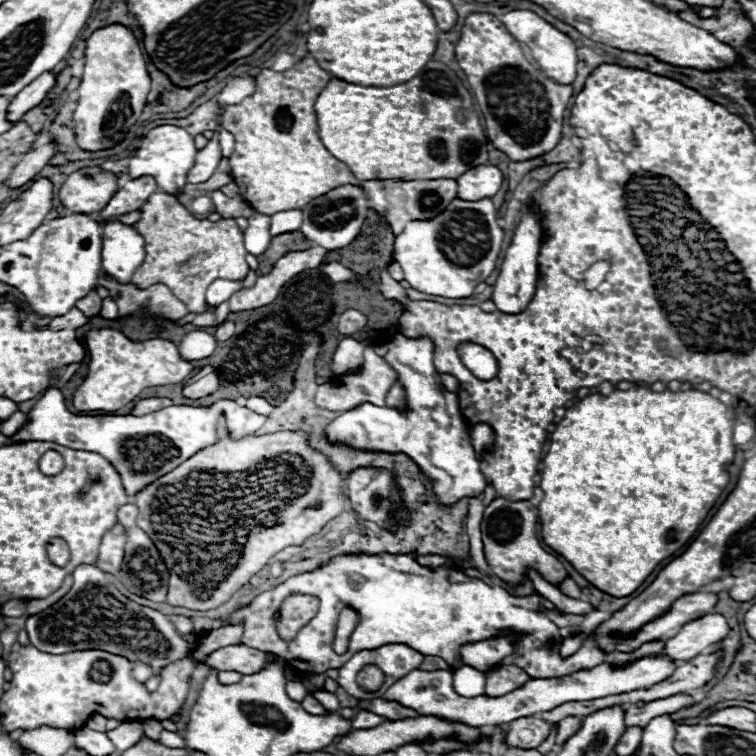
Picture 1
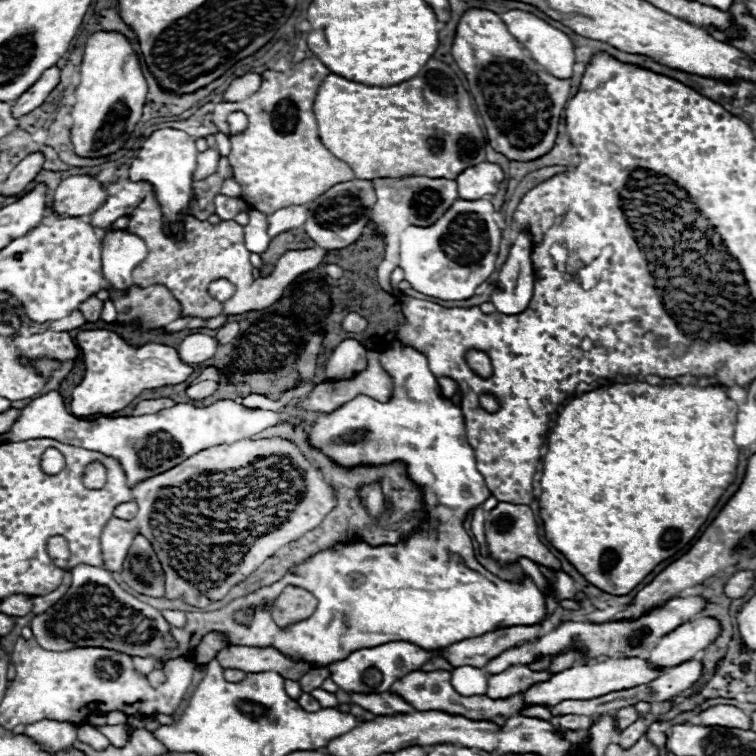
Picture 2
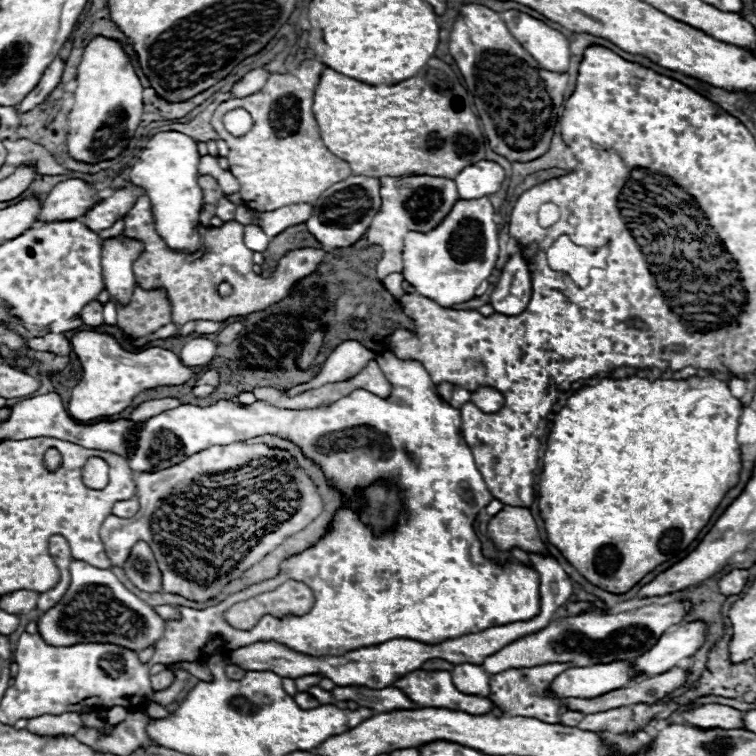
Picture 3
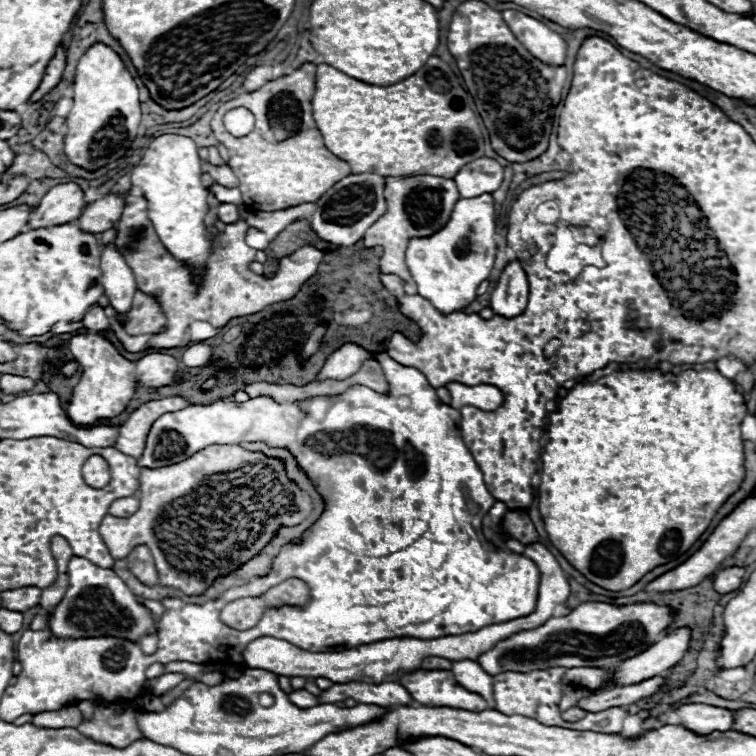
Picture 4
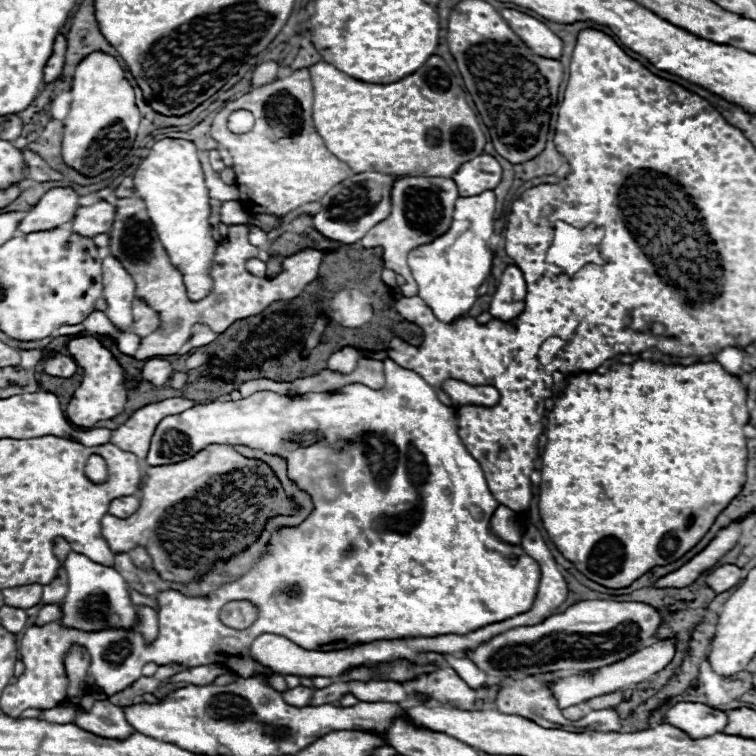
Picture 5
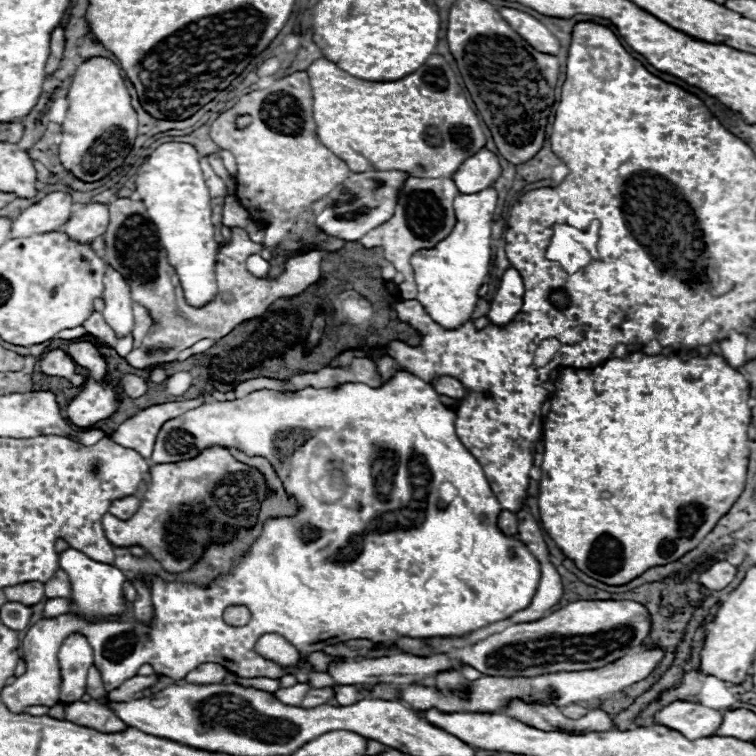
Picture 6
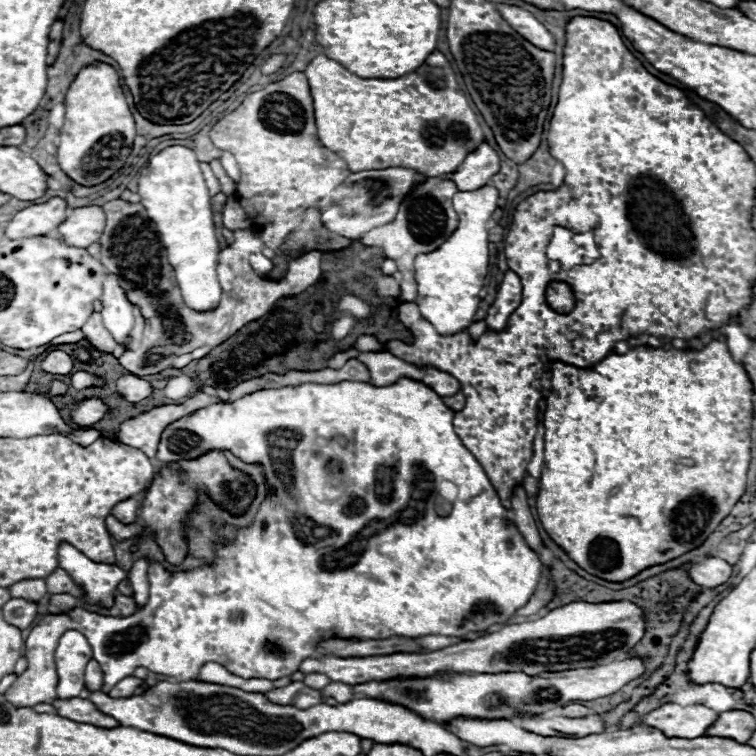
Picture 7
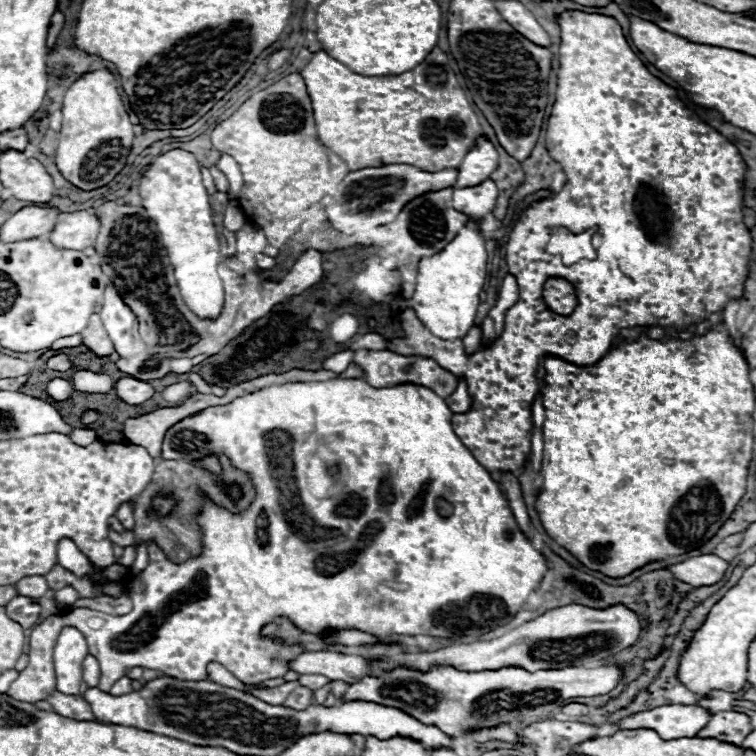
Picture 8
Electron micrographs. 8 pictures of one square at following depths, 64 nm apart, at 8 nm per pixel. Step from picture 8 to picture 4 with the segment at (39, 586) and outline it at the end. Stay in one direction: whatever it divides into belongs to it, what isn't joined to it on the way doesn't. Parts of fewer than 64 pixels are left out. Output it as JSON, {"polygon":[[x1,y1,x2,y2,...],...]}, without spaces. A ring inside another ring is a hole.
{"polygon":[[20,588,20,590,8,590,2,592,2,606,8,610,30,610,38,606,40,588]]}

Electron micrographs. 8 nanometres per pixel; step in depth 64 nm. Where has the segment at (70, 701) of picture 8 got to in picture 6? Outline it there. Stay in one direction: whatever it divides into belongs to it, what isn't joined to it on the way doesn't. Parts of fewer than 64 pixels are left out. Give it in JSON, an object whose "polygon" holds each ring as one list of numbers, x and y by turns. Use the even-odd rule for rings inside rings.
{"polygon":[[96,700,88,704,86,702,66,704,66,720,78,722,82,726,90,726,94,730,102,730,108,734,122,732,128,728,120,718,116,718,116,714,106,704,100,704]]}

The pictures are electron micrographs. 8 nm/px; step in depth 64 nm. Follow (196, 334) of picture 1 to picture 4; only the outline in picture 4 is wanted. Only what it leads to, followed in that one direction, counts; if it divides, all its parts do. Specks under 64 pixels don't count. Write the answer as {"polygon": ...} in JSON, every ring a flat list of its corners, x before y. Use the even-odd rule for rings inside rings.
{"polygon":[[196,342,196,344,190,344,184,348,184,356,182,356,182,362,188,366,188,368,200,368,200,366,206,366,212,358,212,346,208,346,206,342]]}

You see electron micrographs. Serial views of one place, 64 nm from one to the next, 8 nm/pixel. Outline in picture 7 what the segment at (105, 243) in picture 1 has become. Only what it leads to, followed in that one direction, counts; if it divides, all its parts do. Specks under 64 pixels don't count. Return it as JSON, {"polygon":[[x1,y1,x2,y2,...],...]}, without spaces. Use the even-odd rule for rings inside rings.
{"polygon":[[108,274,104,278,104,294,102,294,102,320,104,326,110,330,116,342,126,342,130,346,130,330,134,326,134,314,132,304,126,298,126,292,122,290,118,276]]}

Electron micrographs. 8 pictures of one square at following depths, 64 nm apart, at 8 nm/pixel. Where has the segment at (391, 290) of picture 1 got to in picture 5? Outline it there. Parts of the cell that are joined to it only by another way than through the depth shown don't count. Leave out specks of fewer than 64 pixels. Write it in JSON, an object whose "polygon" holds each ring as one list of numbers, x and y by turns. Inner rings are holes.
{"polygon":[[404,176,398,178,390,190,390,200,392,200,392,210,390,216,378,222,378,226,370,228,366,236,360,240,362,246,374,248,382,246,384,248,384,268,394,270,400,274,406,282,402,286,402,292,406,296,416,294,416,282,412,278,412,272,406,264,406,256,414,246,428,244,436,236,444,234,450,224,452,224,452,212,454,212,454,202,458,198,458,188,454,180,450,178,424,178,424,176]]}

